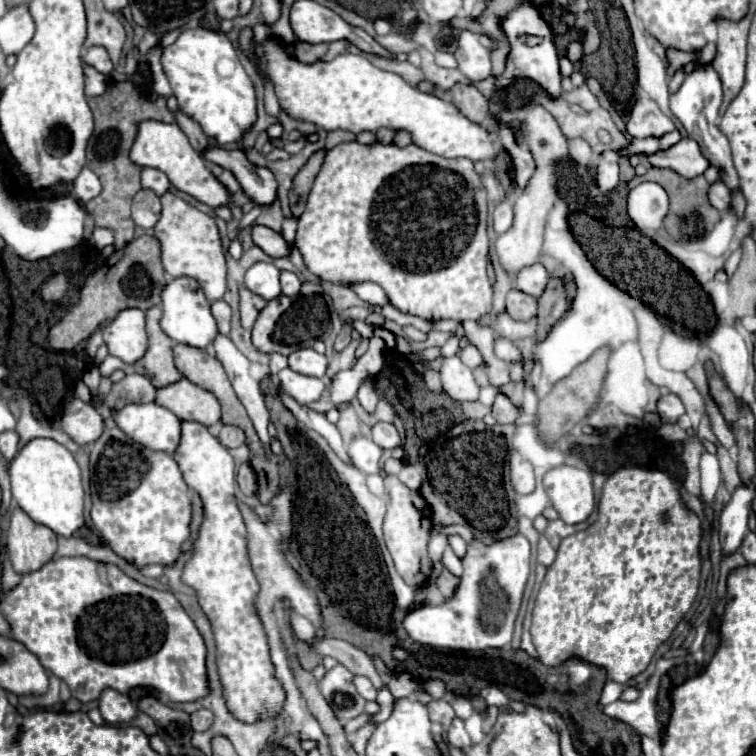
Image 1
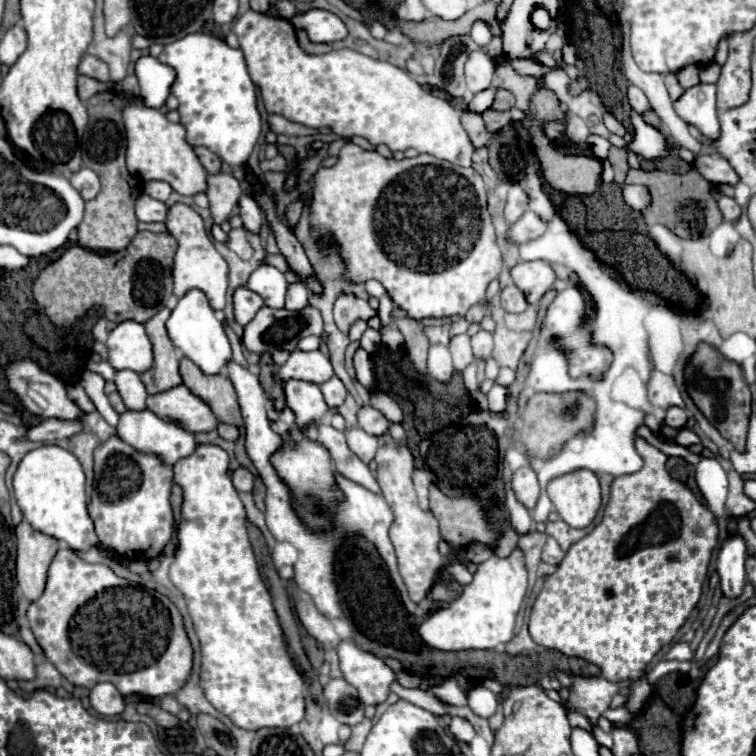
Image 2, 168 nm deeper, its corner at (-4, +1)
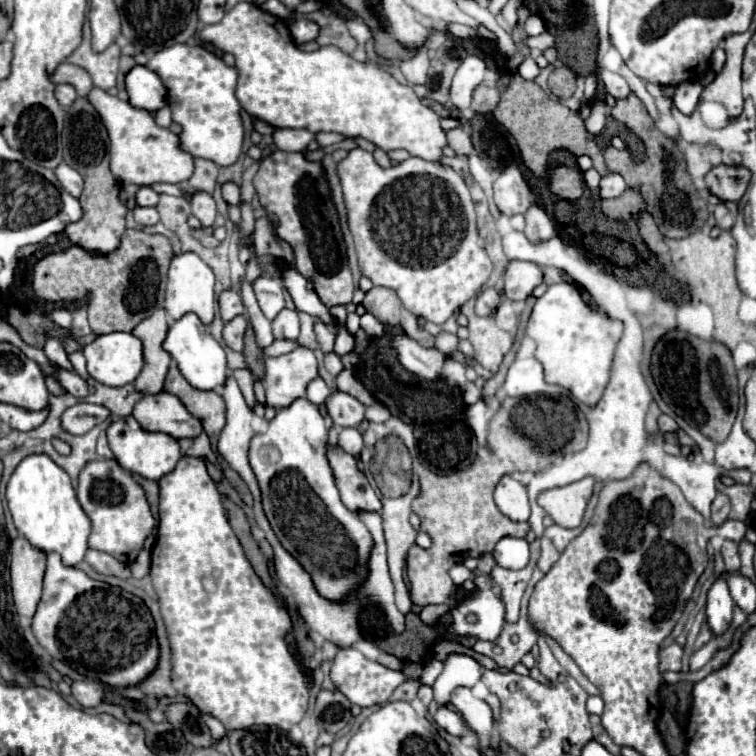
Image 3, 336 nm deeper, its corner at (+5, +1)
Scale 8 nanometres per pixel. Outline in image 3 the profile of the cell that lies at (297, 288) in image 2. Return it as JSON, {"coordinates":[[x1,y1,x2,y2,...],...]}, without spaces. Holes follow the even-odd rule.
{"coordinates":[[285,308,271,322,271,326,273,326,273,336,275,338,283,338,283,340,297,340,299,338,299,316,297,316,295,310]]}

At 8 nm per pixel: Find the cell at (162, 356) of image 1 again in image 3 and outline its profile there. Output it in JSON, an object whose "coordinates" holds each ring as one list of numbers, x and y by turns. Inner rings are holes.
{"coordinates":[[159,308,153,316,139,322,133,334,143,342,143,370,133,382,141,394,159,394,171,364,171,354,163,350,163,340,167,336,169,322,167,312]]}

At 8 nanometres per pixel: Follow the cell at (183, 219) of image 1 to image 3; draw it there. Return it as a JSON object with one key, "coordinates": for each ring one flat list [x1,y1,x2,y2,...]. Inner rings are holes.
{"coordinates":[[183,252,171,260,169,280,167,280,167,296,165,296,165,310,173,320,179,320,183,314,197,314,199,320,209,326,215,316,215,292,213,292,215,276,213,270,193,252]]}

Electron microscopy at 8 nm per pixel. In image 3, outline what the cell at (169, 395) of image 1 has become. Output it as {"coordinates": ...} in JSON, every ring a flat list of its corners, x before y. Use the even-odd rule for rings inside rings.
{"coordinates":[[169,392,145,394,133,408,133,418,143,430,155,430,179,438,195,438,203,432,201,422,187,412,177,396]]}

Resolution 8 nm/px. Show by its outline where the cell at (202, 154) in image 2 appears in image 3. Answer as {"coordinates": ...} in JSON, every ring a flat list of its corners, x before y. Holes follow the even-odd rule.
{"coordinates":[[195,158,195,172,189,178,189,186,193,190,203,190,207,194,213,194,213,188,217,184,217,172,219,166,205,158]]}

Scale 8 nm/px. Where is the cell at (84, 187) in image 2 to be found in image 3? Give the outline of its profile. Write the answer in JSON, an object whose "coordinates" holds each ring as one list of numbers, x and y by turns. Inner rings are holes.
{"coordinates":[[59,164,59,166,55,168,55,174,57,174,61,186,63,186,71,196,75,196,75,198,81,196,81,192,83,192,83,178,81,178,81,174,79,174,77,170,73,170,73,168,67,166,67,164]]}

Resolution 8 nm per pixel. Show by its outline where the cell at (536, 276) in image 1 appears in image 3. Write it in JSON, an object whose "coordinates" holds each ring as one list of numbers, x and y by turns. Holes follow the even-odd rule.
{"coordinates":[[509,262,505,272,505,296,509,300,525,302,533,288,543,282,543,272,533,262]]}

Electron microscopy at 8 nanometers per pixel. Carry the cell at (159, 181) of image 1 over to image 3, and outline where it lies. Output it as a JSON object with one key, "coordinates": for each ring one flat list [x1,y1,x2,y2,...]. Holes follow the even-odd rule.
{"coordinates":[[143,186,139,192,137,192,137,204,139,206,157,206,157,200,159,200,159,194,153,192,151,188]]}

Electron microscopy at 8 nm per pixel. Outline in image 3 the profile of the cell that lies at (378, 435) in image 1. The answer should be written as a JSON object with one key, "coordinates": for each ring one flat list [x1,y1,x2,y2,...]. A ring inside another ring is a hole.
{"coordinates":[[333,390,329,394,329,398,325,400,325,408,327,408,327,414,331,416,333,424,341,426,341,428,345,428,345,426,355,428,365,418,365,406,357,398,349,396,341,390]]}

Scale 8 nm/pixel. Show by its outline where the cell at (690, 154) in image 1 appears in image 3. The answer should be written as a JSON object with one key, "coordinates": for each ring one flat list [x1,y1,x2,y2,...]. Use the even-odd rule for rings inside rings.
{"coordinates":[[719,164,705,176,705,184,721,202,739,202,751,182,751,170,745,166]]}

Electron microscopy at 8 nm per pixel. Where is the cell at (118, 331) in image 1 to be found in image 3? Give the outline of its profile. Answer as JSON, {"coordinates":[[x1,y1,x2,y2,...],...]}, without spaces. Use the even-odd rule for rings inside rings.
{"coordinates":[[113,332,113,334,97,336,91,344,87,344,83,348,83,354,87,358,89,376,111,388,131,384,139,376,139,370,143,368,143,346,141,346,139,338,135,338,133,334,127,334,127,332]]}

